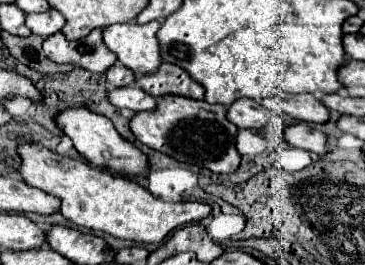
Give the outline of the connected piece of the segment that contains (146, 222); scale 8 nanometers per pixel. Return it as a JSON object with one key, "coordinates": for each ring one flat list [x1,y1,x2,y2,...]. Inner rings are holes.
{"coordinates":[[21,143,17,147,21,167,19,173,23,181,37,187,53,197,61,199,59,213,87,229,99,229,119,239,129,239,135,243,161,243,175,227,201,221,211,215,211,207,199,201,179,201,169,203,153,197,145,187,127,177,113,177,113,173,103,173,103,169,89,167,83,159,59,157,39,143]]}

